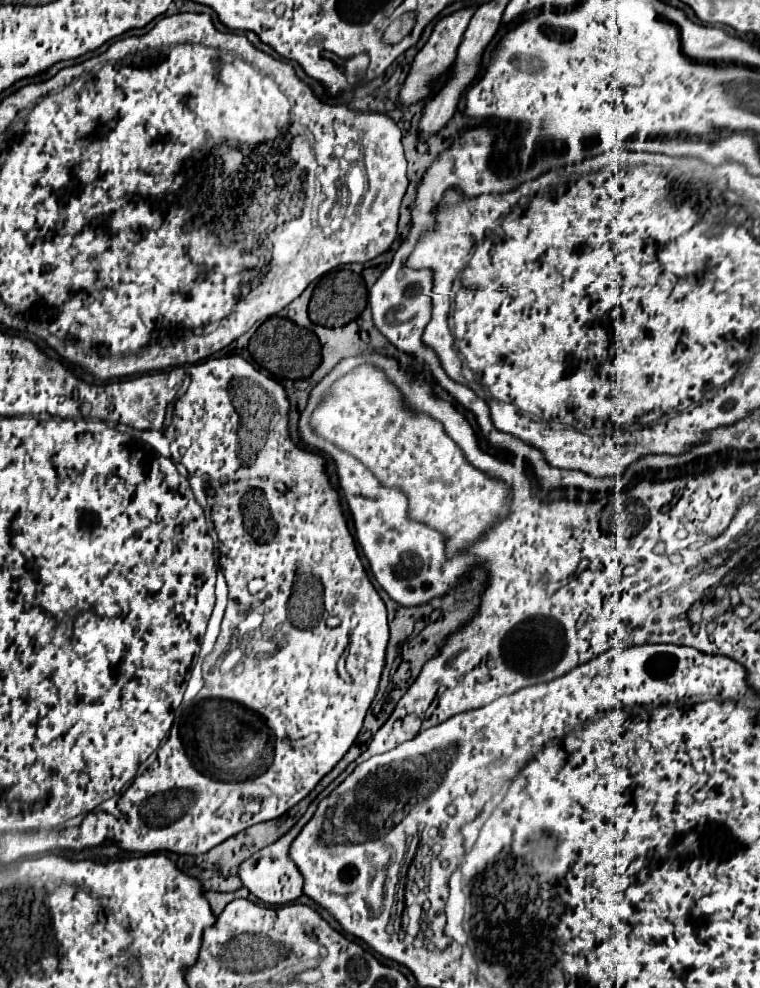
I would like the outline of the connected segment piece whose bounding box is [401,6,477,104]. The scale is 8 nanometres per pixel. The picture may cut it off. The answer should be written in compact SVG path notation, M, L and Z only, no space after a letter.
M475 6L461 8L461 10L457 10L457 12L453 12L453 14L445 16L445 18L441 18L441 20L435 24L433 34L429 36L427 44L425 44L425 46L419 50L419 54L415 56L415 62L413 62L413 66L411 66L411 72L409 72L409 76L407 76L405 84L403 84L403 90L401 90L401 102L403 102L403 104L411 104L411 102L417 102L417 100L429 96L429 84L431 84L441 72L445 72L445 70L453 64L453 60L455 60L455 56L457 56L459 42L463 40L463 34L465 34L465 30L467 30L467 26L469 26L469 20L473 18L475 10L477 10Z

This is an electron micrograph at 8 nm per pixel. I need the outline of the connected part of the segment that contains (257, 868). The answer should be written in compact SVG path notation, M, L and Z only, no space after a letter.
M285 834L283 838L279 838L271 846L265 846L263 850L255 852L249 860L245 860L245 862L239 864L237 878L241 880L243 888L247 888L255 898L259 898L265 904L287 904L287 902L297 900L303 894L301 892L303 878L301 878L297 866L293 864L293 860L287 858L287 848L289 848L289 844L291 844L293 838L295 836Z

